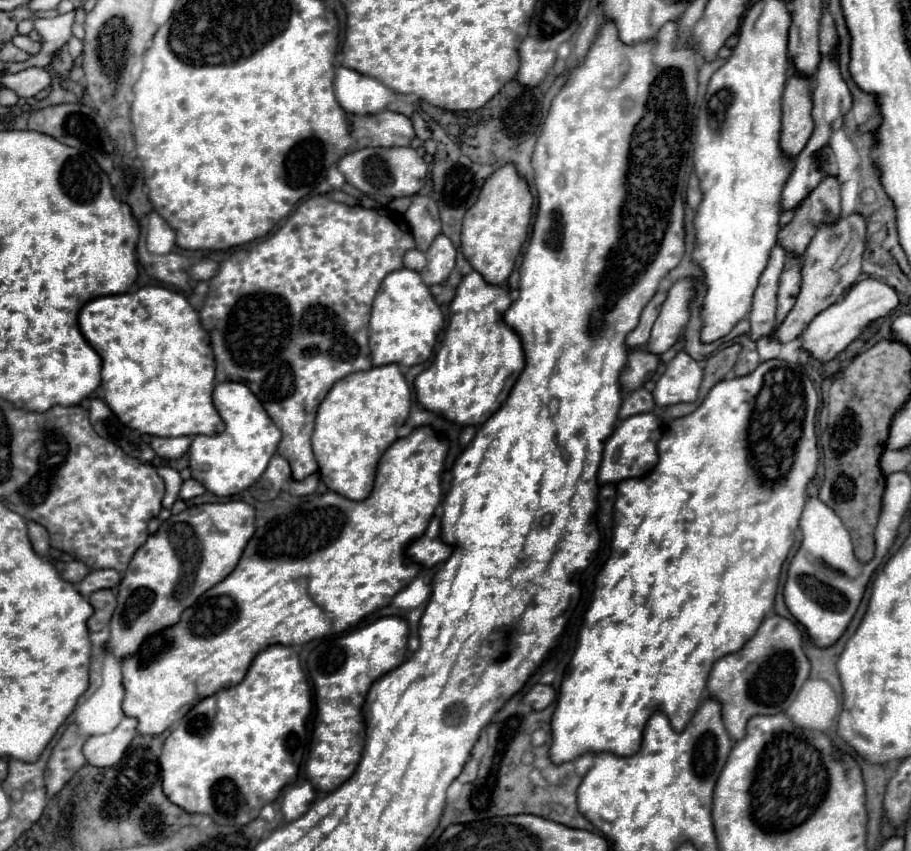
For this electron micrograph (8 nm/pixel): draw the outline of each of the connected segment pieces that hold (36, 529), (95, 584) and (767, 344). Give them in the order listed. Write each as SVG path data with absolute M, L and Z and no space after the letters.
M33 521L27 523L27 533L29 533L29 539L31 539L35 553L45 557L49 551L49 533L41 525L35 525Z
M97 569L97 571L91 571L91 573L77 585L77 591L79 591L83 597L89 597L93 591L117 587L119 581L121 581L121 573L119 573L119 571L115 571L115 569Z
M763 337L757 341L757 353L759 353L759 363L765 363L769 359L779 359L781 345L779 341L771 341L771 337Z

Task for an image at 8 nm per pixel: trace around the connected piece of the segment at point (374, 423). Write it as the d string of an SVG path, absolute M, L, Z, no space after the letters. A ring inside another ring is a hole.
M395 363L357 371L337 381L317 409L311 437L323 483L347 499L367 499L373 489L377 461L397 439L397 429L407 421L411 404L412 389Z

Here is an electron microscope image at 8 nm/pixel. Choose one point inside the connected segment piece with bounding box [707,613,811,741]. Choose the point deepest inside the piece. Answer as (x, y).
(763, 678)

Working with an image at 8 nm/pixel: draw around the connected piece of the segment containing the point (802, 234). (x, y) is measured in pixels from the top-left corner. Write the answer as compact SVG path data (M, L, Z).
M825 177L815 191L795 209L795 217L789 225L785 225L779 235L777 243L791 251L795 257L801 257L817 233L819 225L835 223L841 215L841 183L835 177Z

